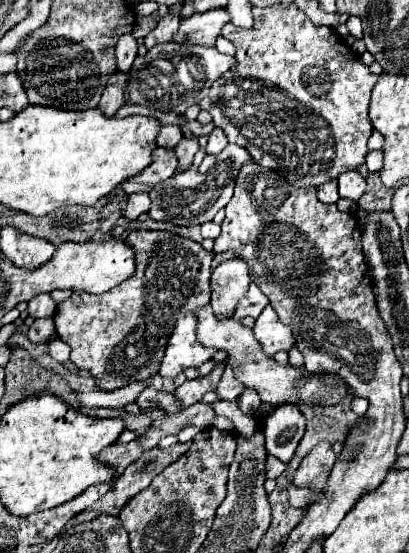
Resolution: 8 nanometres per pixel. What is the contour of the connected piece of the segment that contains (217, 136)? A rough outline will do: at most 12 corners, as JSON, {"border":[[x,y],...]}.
{"border":[[213,129],[205,151],[219,155],[227,145],[225,133]]}

